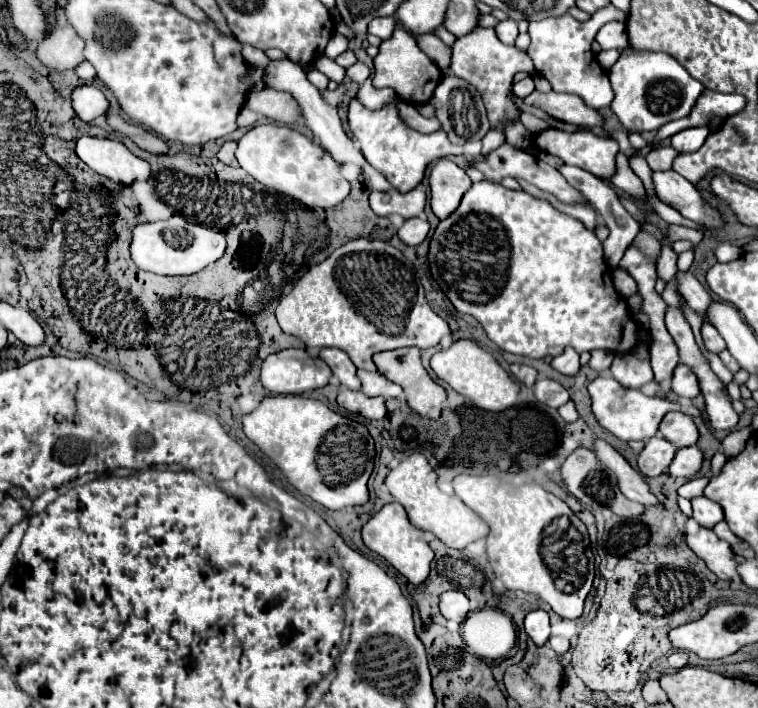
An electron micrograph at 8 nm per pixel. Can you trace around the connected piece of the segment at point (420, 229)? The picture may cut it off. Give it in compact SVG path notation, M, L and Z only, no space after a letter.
M408 218L398 230L398 238L408 246L418 246L424 242L428 232L430 232L430 224L426 218Z

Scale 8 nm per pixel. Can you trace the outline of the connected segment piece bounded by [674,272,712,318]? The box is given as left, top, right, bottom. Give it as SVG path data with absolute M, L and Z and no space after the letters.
M676 272L676 282L680 294L688 300L688 304L706 318L706 308L712 302L712 294L708 288L692 274L692 272Z

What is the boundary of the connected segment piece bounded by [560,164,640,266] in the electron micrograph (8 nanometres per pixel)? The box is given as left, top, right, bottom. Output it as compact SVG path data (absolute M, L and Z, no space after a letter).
M562 164L562 166L560 166L560 172L564 174L564 178L568 178L568 182L570 182L572 186L576 186L576 188L588 198L588 202L592 204L592 208L600 214L600 218L604 220L604 224L610 228L610 236L608 236L608 240L604 242L604 256L606 256L608 264L612 264L612 266L618 264L620 258L624 256L624 252L628 250L628 246L632 244L632 240L636 238L636 234L640 232L640 224L638 224L638 222L632 218L632 214L622 206L618 192L616 192L606 180L602 180L602 178L598 178L598 176L586 172L586 170L582 170L582 168L568 166L568 164Z

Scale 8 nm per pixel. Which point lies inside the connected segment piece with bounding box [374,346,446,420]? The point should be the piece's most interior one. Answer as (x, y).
(423, 395)

